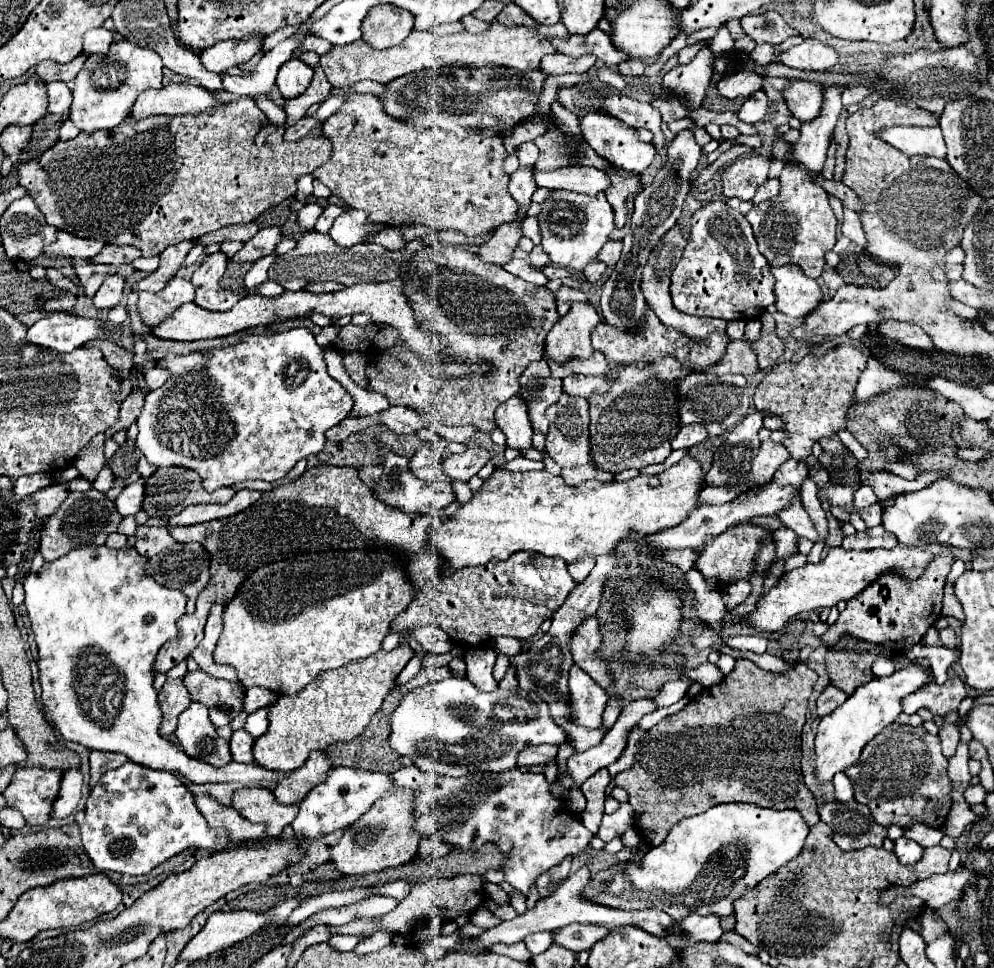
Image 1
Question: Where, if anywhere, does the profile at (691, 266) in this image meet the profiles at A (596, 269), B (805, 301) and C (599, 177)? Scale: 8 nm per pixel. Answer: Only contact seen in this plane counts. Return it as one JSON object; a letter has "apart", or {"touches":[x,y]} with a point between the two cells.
{"A":"apart","B":{"touches":[773,284]},"C":"apart"}

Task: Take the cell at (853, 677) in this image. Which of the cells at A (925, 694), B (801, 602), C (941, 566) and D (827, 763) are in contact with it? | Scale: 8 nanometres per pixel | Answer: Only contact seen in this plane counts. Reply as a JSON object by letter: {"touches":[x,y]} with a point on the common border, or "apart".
{"A":"apart","B":"apart","C":{"touches":[863,641]},"D":{"touches":[860,685]}}

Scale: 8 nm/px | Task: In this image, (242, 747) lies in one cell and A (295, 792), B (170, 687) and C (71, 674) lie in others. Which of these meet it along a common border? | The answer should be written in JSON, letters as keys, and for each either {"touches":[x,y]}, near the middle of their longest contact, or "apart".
{"A":"apart","B":"apart","C":{"touches":[242,762]}}

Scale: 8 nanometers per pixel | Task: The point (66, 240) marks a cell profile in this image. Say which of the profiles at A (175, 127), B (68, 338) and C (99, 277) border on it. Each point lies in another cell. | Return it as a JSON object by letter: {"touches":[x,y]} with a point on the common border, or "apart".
{"A":{"touches":[82,237]},"B":"apart","C":{"touches":[80,259]}}

